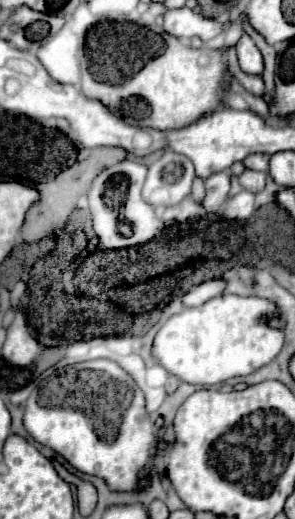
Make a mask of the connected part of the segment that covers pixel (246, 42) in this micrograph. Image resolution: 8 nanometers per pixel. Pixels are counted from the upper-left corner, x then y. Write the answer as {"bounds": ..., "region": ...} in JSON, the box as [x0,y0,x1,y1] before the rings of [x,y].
{"bounds":[236,35,264,75],"region":[[[242,35],[238,45],[236,45],[236,53],[238,53],[238,61],[240,61],[240,69],[248,75],[262,75],[264,71],[264,61],[262,61],[262,53],[258,51],[256,43],[248,37]]]}

